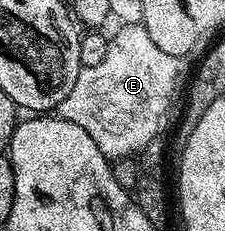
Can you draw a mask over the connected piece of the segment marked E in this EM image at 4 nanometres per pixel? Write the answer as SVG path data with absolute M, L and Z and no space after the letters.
M123 24L116 30L103 62L82 68L79 78L75 78L75 86L71 86L71 94L55 109L56 115L67 122L83 126L95 146L113 162L125 156L137 156L148 143L162 135L161 123L169 112L177 75L181 72L178 57L159 50L151 42L151 34L147 34L144 24Z

